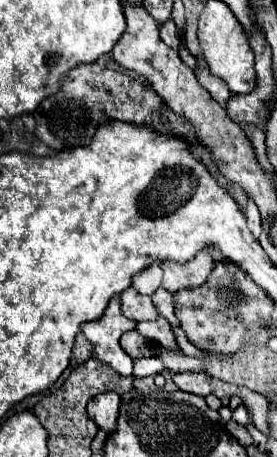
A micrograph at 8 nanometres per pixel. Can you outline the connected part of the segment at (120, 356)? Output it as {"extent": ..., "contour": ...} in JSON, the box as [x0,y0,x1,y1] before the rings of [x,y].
{"extent":[82,296,136,376],"contour":[[[114,296],[102,318],[94,320],[94,322],[84,322],[82,324],[82,332],[84,336],[94,344],[96,348],[96,356],[112,366],[118,374],[130,376],[132,374],[132,360],[130,356],[126,356],[126,352],[120,346],[120,336],[128,330],[134,330],[136,322],[128,320],[122,312],[120,312],[120,298]]]}

